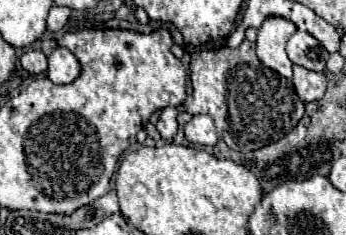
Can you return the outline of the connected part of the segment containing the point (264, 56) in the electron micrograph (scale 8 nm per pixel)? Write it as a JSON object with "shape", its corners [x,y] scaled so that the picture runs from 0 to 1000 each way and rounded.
{"shape":[[[777,72],[766,81],[766,98],[754,106],[754,123],[743,132],[743,243],[749,260],[801,302],[806,319],[841,336],[841,285],[847,268],[835,260],[829,226],[824,226],[824,183],[829,166],[853,140],[853,106],[829,81],[812,72]]]}

